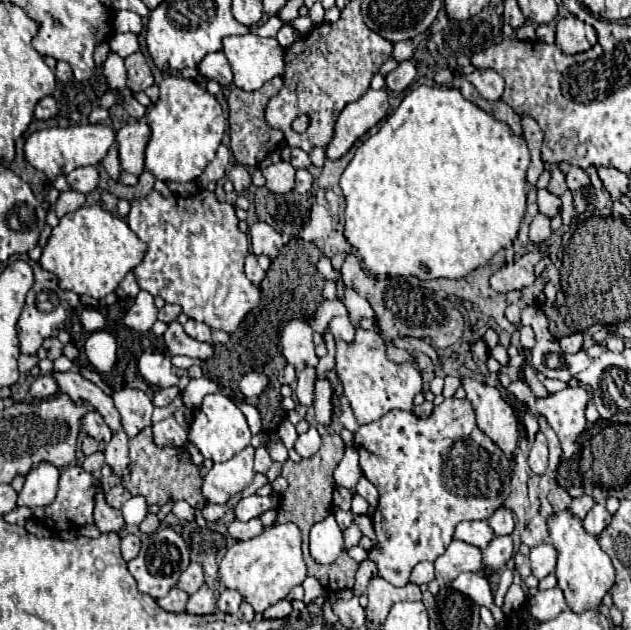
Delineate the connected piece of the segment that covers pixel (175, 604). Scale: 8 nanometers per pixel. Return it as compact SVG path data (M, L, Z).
M172 587L166 597L158 599L158 605L160 605L164 611L182 613L182 611L186 611L186 601L188 601L188 593L182 591L182 589L178 589L178 587Z

